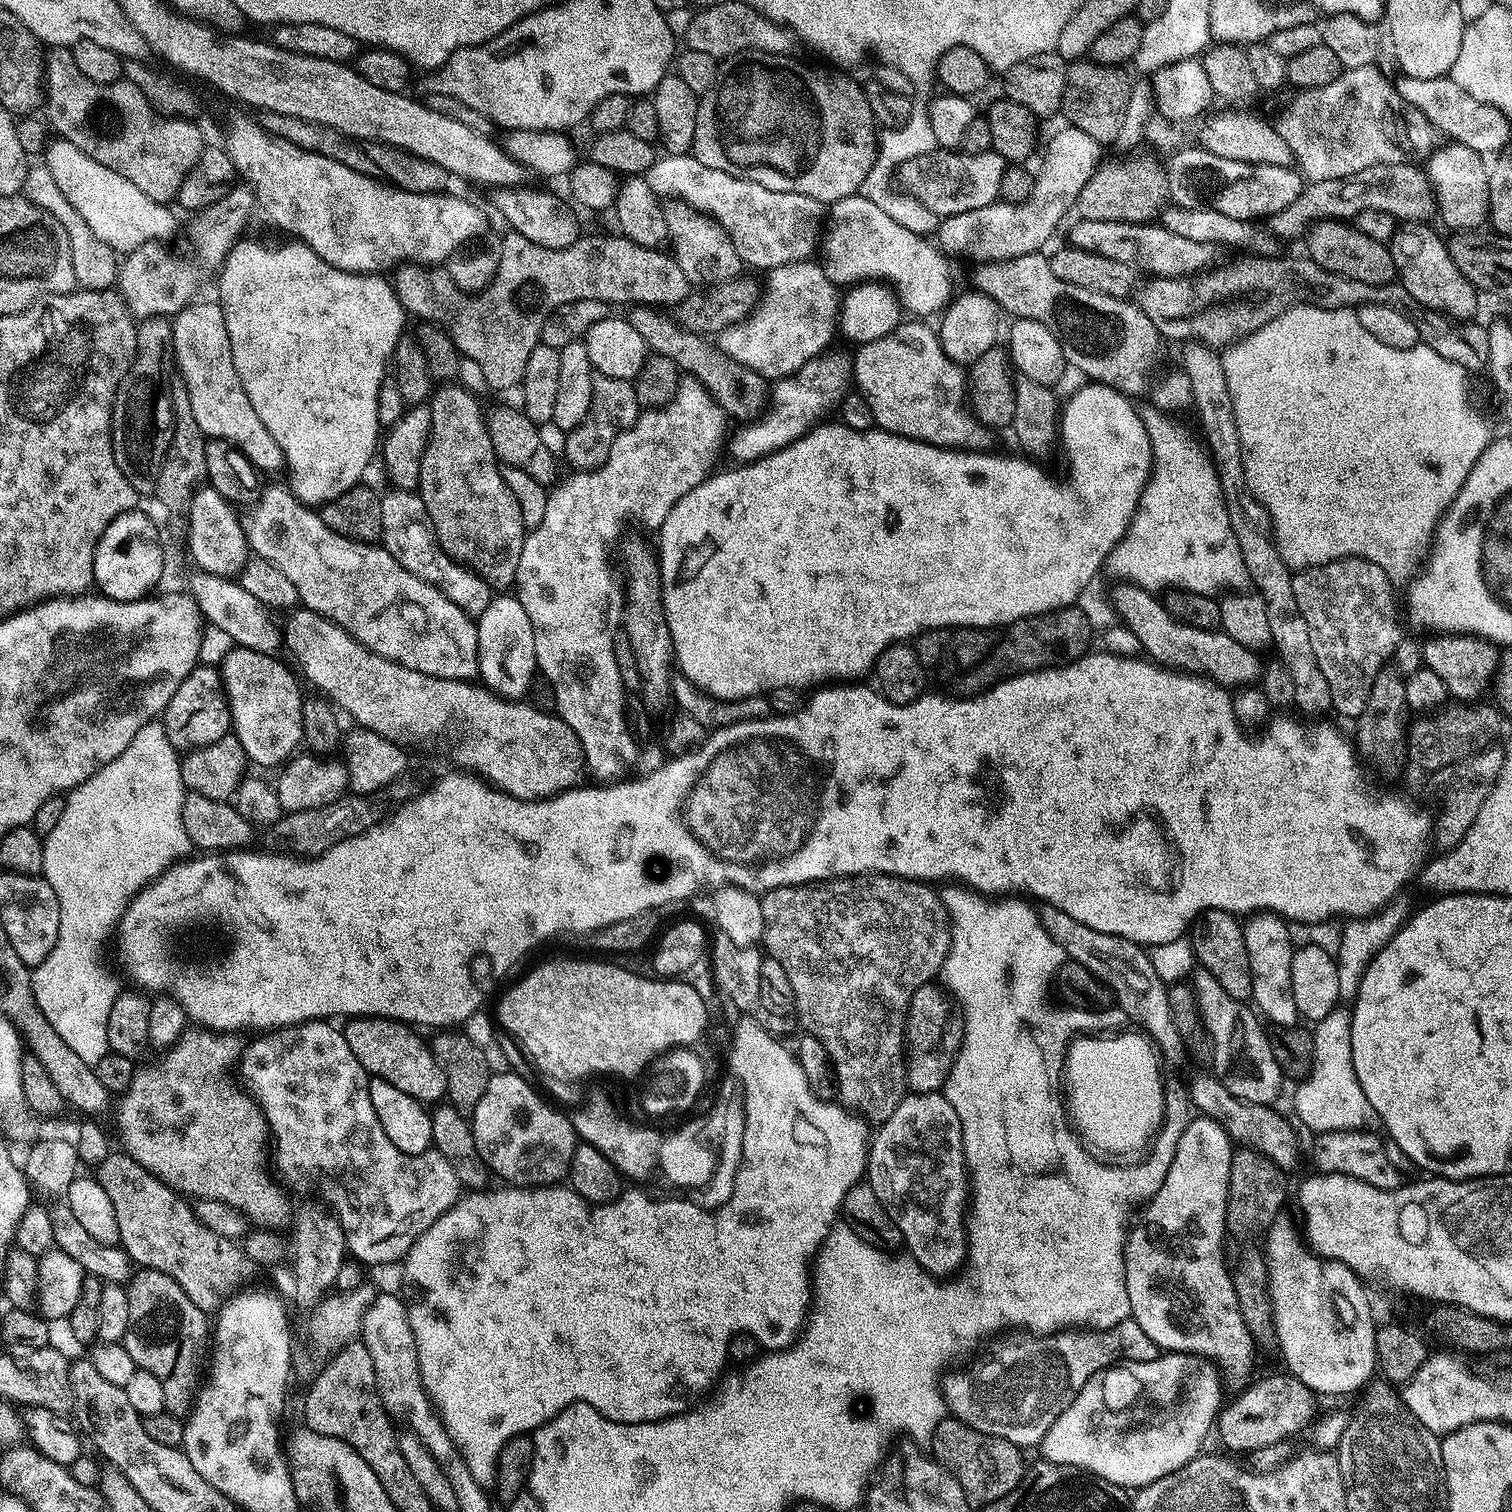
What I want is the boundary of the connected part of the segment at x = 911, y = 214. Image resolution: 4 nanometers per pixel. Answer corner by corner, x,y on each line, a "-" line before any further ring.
909,122
899,128
889,128
883,133
882,147
877,151
876,161
870,174
866,174
862,194
867,200
874,202
874,206
878,206
883,212
890,214
894,218
894,222
898,222
898,226
906,226
906,230
928,238
940,227
941,217
934,215
927,206
913,198
907,191
895,192
892,189
892,175
895,172
897,175
898,170
903,169
909,161
937,151
938,145
934,138
934,130
930,130
930,126
926,122
916,123

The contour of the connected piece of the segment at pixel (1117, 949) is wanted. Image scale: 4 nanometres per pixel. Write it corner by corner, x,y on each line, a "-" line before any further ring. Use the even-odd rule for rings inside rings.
1044,904
1039,909
1038,915
1044,929
1053,936
1065,957
1086,966
1086,970
1094,974
1094,978
1110,993
1115,1007
1127,1014
1129,1021
1137,1029
1147,1033
1159,1055
1167,1063
1169,1060
1172,1064
1180,1064
1186,1060
1184,1043
1174,1026
1174,1018
1170,1018
1168,984
1158,976
1147,951
1141,945
1114,934
1102,934
1102,930
1094,930
1083,922
1078,922
1078,918
1070,918
1070,914
1049,904

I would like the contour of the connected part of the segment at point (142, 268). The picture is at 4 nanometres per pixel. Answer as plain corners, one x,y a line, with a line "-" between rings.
233,186
226,198
218,198
214,206
206,206
195,213
188,224
188,248
192,256
179,256
171,252
167,243
151,240
139,244
123,257
118,277
118,291
128,304
128,309
136,318
150,316
175,317
188,304
197,299
196,291
207,272
215,273
224,265
224,259
245,235
244,227
257,211
256,193
251,187

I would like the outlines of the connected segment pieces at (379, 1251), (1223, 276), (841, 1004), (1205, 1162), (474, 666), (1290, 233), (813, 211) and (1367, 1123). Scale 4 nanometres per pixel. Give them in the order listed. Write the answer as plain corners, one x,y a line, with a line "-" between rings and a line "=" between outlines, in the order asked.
307,1020
305,1024
295,1024
291,1028
282,1028
271,1031
269,1034
262,1034
258,1040
252,1045
245,1047
238,1057
238,1069
240,1068
240,1076
244,1079
247,1095
259,1105
259,1110
268,1124
268,1130
271,1139
276,1139
276,1168
292,1183
292,1188
302,1195
308,1196
313,1192
316,1196
321,1196
326,1203
329,1204
331,1215
335,1217
340,1229
344,1231
344,1242
347,1251
361,1265
368,1264
392,1264
403,1261
407,1256
410,1246
414,1246
414,1242
426,1230
430,1230
430,1226
434,1226
434,1222
438,1222
438,1218
442,1218
442,1214
446,1214
451,1210
452,1205
456,1203
462,1192
460,1179
456,1177
456,1171
450,1166
450,1162
446,1162
446,1158
442,1158
442,1154
435,1150
429,1150
418,1154
402,1154
402,1150
398,1150
398,1146
394,1146
394,1142
390,1142
390,1138
386,1138
386,1130
382,1130
382,1122
378,1122
378,1114
374,1114
374,1105
370,1102
370,1079
367,1070
362,1066
362,1062
358,1062
358,1058
354,1058
354,1054
350,1050
350,1046
346,1046
346,1038
343,1031
339,1027
335,1028
335,1023
328,1020
=
1288,256
1285,260
1252,260
1233,272
1220,272
1217,276
1200,274
1195,278
1178,280
1156,278
1151,281
1148,293
1142,299
1142,307
1165,341
1194,341
1213,350
1222,350
1253,336
1297,304
1309,304
1326,310
1355,310
1361,304
1381,304
1410,318
1418,330
1420,343
1442,354
1442,358
1462,366
1469,374
1483,373
1487,369
1490,338
1483,323
1480,325
1472,320
1454,320
1430,310
1422,306
1422,302
1418,302
1418,298
1414,298
1414,294
1407,292
1399,282
1370,286
1366,282
1354,282
1354,278
1322,270
1322,266
1318,266
1311,258
1303,259
=
846,876
827,882
817,882
811,886
798,888
779,888
760,896
762,918
764,919
763,947
767,955
773,956
790,977
790,987
794,990
796,1003
795,1019
800,1019
803,1031
809,1036
816,1036
826,1046
828,1056
832,1059
834,1084
838,1089
839,1099
851,1109
863,1112
870,1120
883,1122
898,1110
908,1092
908,1066
906,1063
906,1029
908,1026
908,1007
910,998
914,998
914,990
918,986
933,983
941,975
948,951
952,949
952,920
944,905
941,893
935,892
933,885
919,880
907,880
901,876
=
1193,1115
1178,1138
1174,1162
1152,1195
1143,1205
1144,1213
1136,1229
1124,1241
1126,1294
1130,1294
1131,1319
1146,1330
1147,1336
1164,1352
1192,1352
1216,1361
1225,1373
1244,1372
1252,1364
1254,1341
1248,1333
1238,1306
1229,1267
1224,1266
1224,1215
1228,1201
1228,1183
1234,1170
1232,1140
1209,1116
=
280,484
274,485
273,488
267,488
265,487
261,491
260,499
252,510
254,511
252,521
247,521
246,524
248,546
257,557
264,559
268,563
272,563
274,567
277,567
285,576
290,578
290,581
297,588
298,600
303,607
308,608
312,612
317,612
327,620
332,620
340,628
345,628
357,642
364,644
378,654
382,654
382,658
390,658
410,670
418,670
422,674
430,674
434,678
442,678
443,680
471,681
479,673
478,630
476,629
476,622
473,617
467,616
461,608
454,606
454,602
450,602
450,598
446,598
446,594
439,592
432,584
428,584
422,578
410,574
410,570
402,567
379,543
364,544
360,540
351,540
342,534
338,534
334,530
330,530
330,526
326,526
326,522
322,522
319,511
313,510
307,504
300,503
300,499
285,487
285,485
284,488
=
1380,163
1378,166
1368,166
1357,174
1348,175
1342,179
1322,179
1311,181
1304,187
1302,194
1290,202
1285,210
1280,210
1267,219
1271,232
1278,238
1294,240
1305,237
1313,225
1326,220
1338,220
1346,222
1355,219
1355,216
1364,210
1379,210
1390,214
1401,223
1423,223
1429,221
1435,215
1435,196
1432,187
1427,180
1427,175
1416,168
1413,163
=
667,154
661,155
650,166
650,170
645,172
644,181
647,182
648,188
652,191
653,195
657,198
663,198
663,196
673,196
671,199
676,202
683,202
689,205
689,207
696,210
696,212
703,214
705,217
711,218
717,224
723,228
725,235
734,246
734,250
738,254
741,265
747,266
748,264
752,268
764,268
763,270
771,270
778,266
786,266
787,264
799,264
807,261
808,256
812,251
817,251
818,245
822,240
822,229
826,224
826,205
818,198
806,198
806,194
790,194
789,192
783,192
782,190
766,190
766,186
758,186
758,182
750,182
749,180
743,180
742,178
734,178
730,174
726,174
722,170
710,170
710,166
702,166
702,162
698,162
695,156
689,154
687,156
669,156
=
1334,1009
1327,1019
1315,1025
1311,1070
1295,1085
1294,1110
1314,1134
1372,1130
1378,1124
1376,1112
1354,1074
1351,1013
1342,1010

